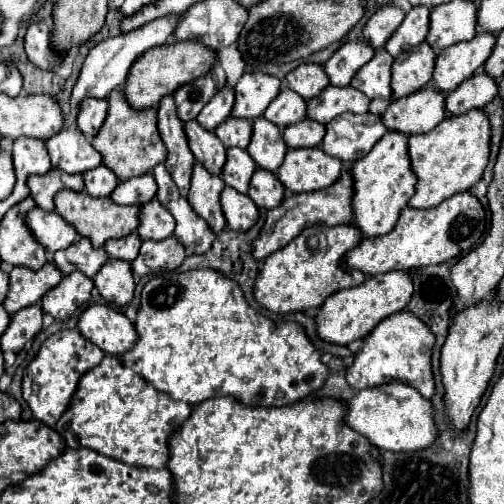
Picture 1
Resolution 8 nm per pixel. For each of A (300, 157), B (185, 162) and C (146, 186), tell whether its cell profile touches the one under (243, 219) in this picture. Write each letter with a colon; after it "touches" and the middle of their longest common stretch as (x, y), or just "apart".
A: apart
B: apart
C: apart

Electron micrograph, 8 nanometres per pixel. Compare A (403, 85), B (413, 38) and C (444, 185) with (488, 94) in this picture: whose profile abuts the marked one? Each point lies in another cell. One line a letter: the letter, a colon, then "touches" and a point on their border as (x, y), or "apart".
A: apart
B: apart
C: touches (466, 111)

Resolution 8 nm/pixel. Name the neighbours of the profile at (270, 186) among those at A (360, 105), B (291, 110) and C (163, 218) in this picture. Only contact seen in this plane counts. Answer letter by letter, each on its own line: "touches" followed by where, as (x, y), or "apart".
A: apart
B: apart
C: apart

